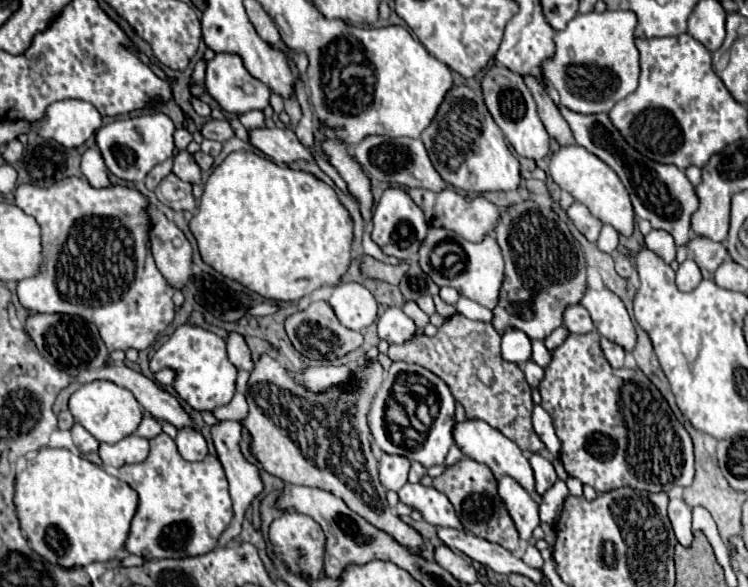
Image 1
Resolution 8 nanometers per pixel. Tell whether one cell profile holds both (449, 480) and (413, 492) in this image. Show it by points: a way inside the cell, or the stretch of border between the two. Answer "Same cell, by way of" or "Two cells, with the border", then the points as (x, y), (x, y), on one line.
Two cells, with the border (430, 483), (435, 490), (442, 492), (449, 498), (455, 512), (458, 514), (459, 520), (464, 526), (464, 531)

